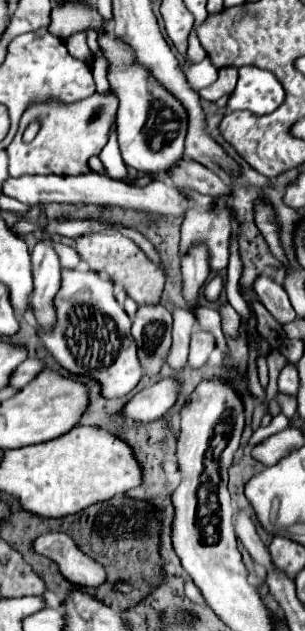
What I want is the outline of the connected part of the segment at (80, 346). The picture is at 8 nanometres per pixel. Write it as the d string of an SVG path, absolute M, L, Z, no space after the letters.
M63 269L61 313L57 313L57 325L53 327L53 333L41 333L39 337L63 369L79 375L91 371L91 377L101 383L103 397L107 399L127 395L141 379L131 319L113 295L113 281L99 277L95 271Z

